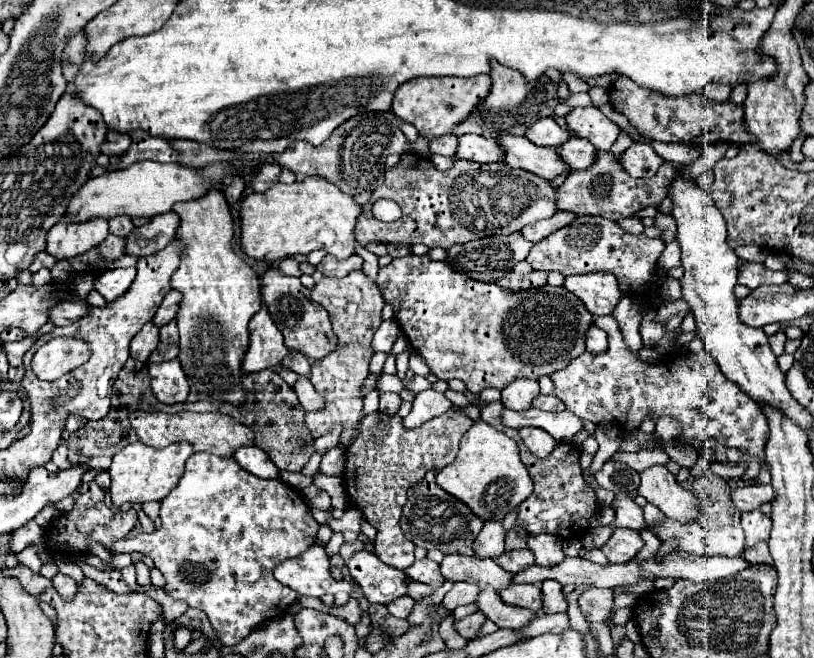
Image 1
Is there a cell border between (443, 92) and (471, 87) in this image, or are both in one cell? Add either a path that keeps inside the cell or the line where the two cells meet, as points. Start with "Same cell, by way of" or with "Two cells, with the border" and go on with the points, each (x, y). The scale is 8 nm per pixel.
Same cell, by way of (457, 91)

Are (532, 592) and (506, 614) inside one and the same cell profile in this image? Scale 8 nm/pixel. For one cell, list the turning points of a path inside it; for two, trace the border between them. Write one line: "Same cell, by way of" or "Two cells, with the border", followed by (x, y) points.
Two cells, with the border (499, 594), (499, 597), (505, 603), (507, 603), (507, 605), (514, 605), (515, 607), (524, 607), (525, 609), (531, 610), (534, 614)

